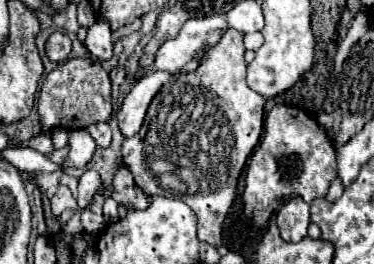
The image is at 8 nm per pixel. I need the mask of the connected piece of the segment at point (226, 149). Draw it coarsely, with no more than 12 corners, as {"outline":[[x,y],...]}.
{"outline":[[243,32],[175,72],[121,156],[221,246],[263,132]]}

